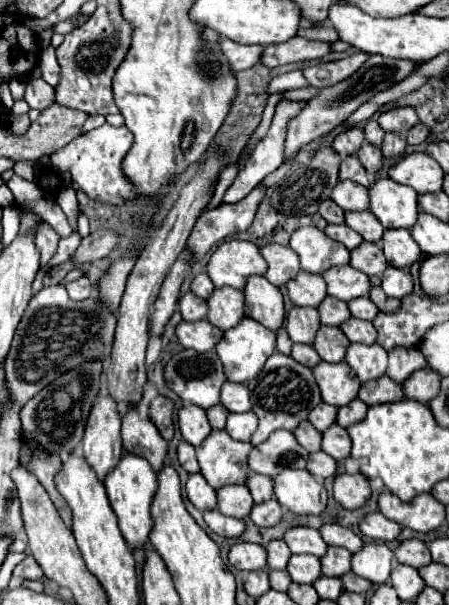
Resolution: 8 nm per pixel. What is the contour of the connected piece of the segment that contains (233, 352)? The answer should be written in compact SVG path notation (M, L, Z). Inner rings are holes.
M245 317L241 321L241 325L225 331L225 335L217 343L215 351L221 357L221 363L225 367L225 375L227 375L229 381L249 383L251 379L255 379L261 373L261 369L263 369L265 361L269 359L269 355L275 353L275 333L271 329L265 329L261 323Z

